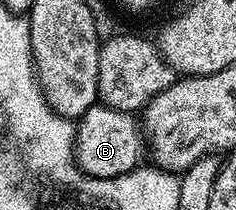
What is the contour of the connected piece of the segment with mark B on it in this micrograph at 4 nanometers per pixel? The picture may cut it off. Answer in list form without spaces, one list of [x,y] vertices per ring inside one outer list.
[[[96,102],[85,110],[75,126],[75,163],[86,176],[113,178],[126,172],[136,171],[145,156],[145,137],[141,124],[130,112],[111,108]]]

